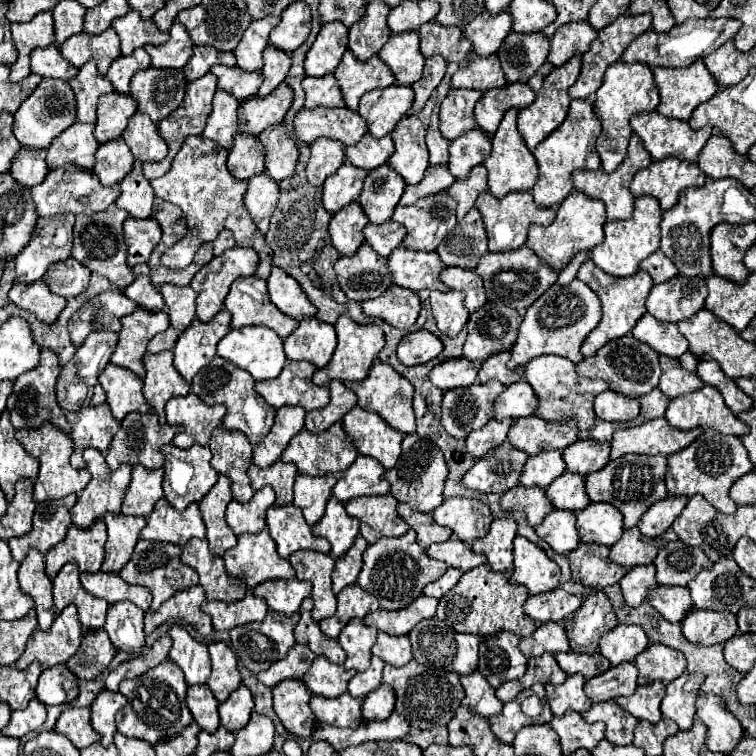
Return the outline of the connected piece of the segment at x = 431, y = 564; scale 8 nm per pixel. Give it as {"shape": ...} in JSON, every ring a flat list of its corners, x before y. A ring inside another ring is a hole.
{"shape":[[410,530,400,538,382,538,364,552,364,566,358,584,378,598,382,610,400,610,416,600,428,582,438,580,446,568,444,562,428,558,426,550,416,544,416,532]]}

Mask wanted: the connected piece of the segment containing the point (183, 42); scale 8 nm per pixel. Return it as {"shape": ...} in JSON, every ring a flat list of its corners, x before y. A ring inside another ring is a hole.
{"shape":[[174,22,170,28,170,40,162,46,146,46,152,60,152,68,184,68,188,58,192,56,192,40,186,28,180,22]]}

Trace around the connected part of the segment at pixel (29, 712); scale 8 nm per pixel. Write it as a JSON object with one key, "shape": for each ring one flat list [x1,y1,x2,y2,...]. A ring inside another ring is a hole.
{"shape":[[36,698,30,700,28,708,24,710,16,710,12,712,12,720,10,724,2,730,4,736,14,736,14,738,22,738,24,734,40,728,46,720,46,706,40,704]]}

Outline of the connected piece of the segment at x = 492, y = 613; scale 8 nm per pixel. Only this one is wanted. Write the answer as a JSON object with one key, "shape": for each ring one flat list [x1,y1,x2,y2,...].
{"shape":[[478,566,462,574,458,584,440,598,438,604,438,618,450,620,450,626,456,632,470,632,478,636,494,636,498,632,514,632,520,638,530,636,536,630,536,622,528,618,522,610,522,604,528,598,528,590,510,584,510,572,494,572,488,566]]}

